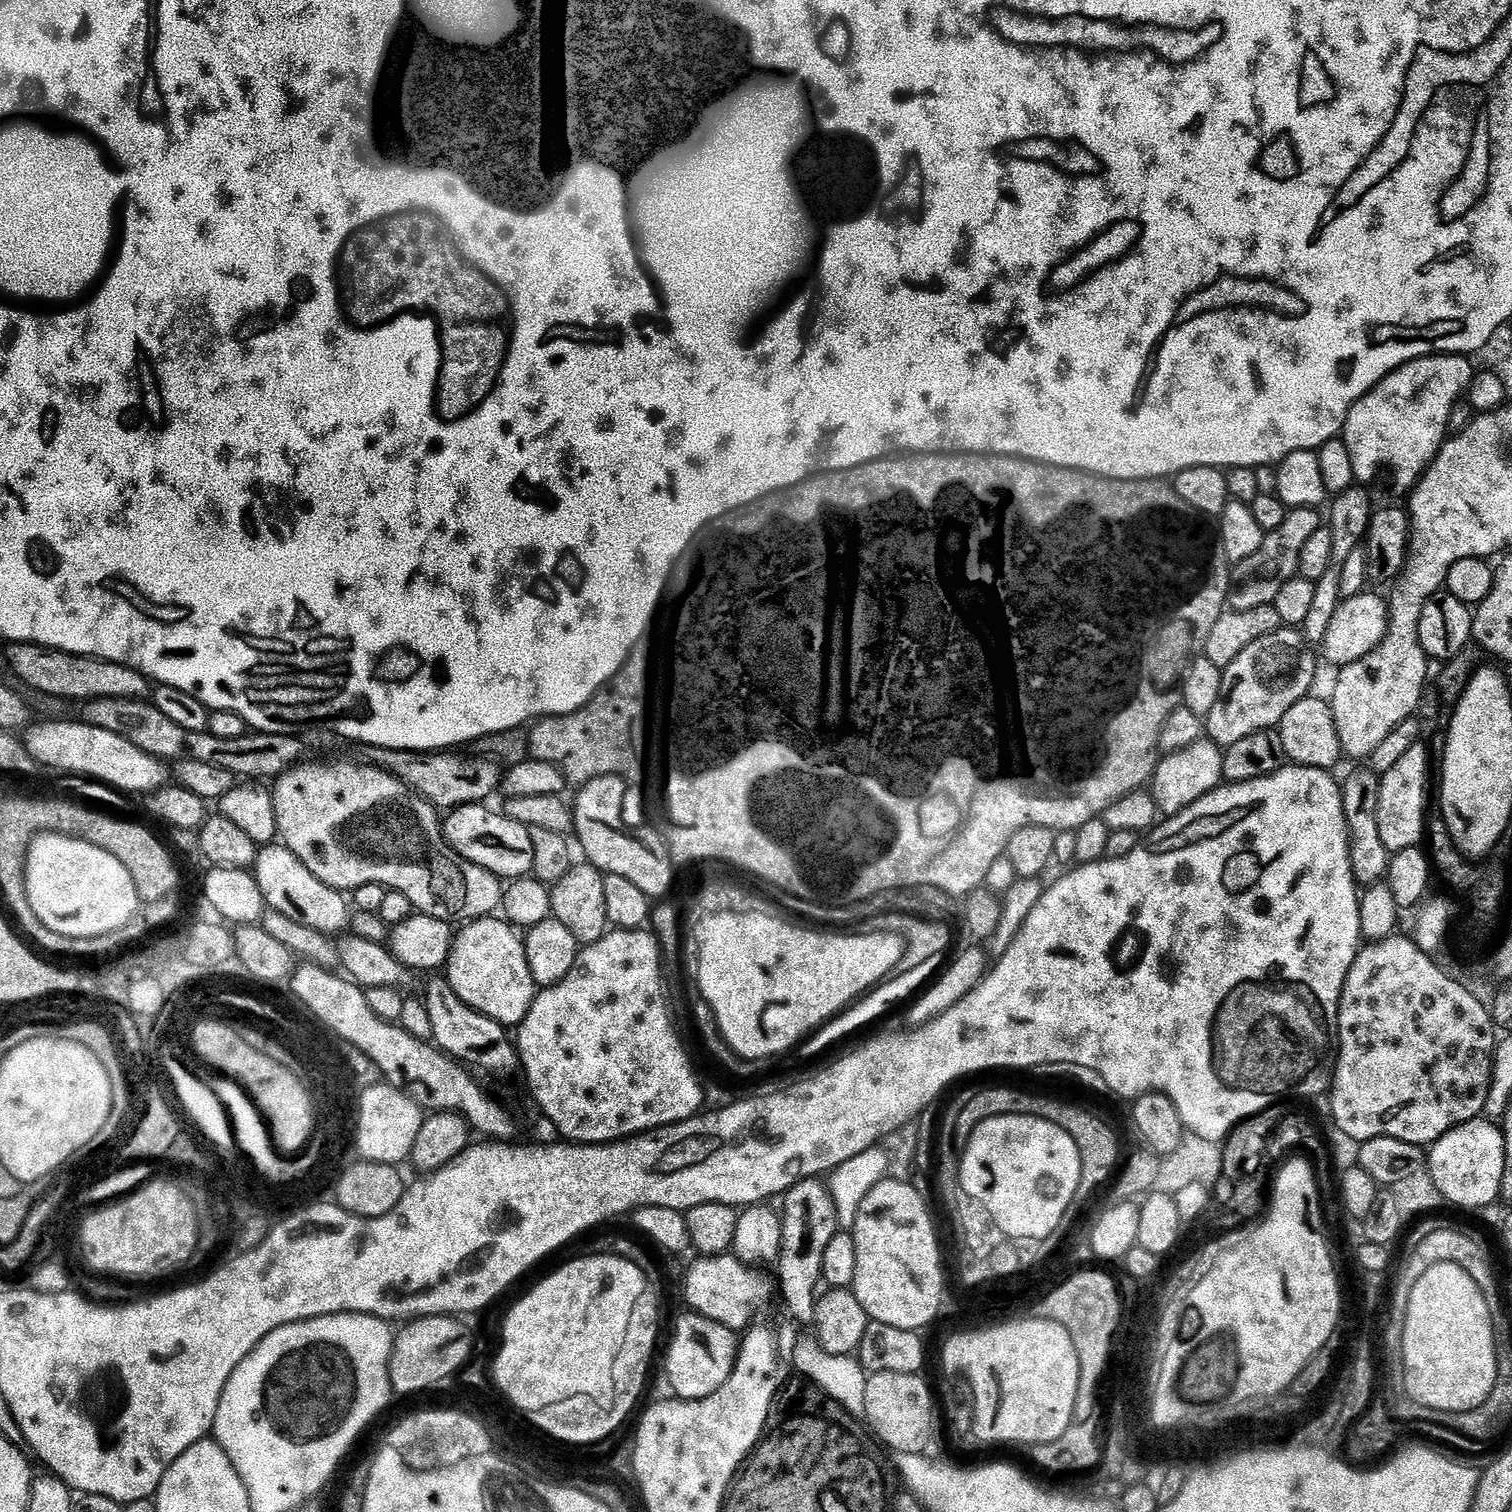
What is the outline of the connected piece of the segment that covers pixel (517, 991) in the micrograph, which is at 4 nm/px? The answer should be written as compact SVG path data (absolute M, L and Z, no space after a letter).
M495 915L486 916L482 920L470 920L463 925L464 928L455 933L452 938L452 949L448 955L448 963L446 965L446 975L450 986L454 990L454 994L458 994L458 998L462 998L462 1002L466 1002L466 1006L470 1006L474 1010L478 1010L482 1014L486 1014L491 1020L497 1020L498 1023L503 1025L508 1024L521 1024L526 1018L526 1014L530 1010L530 1006L534 1002L536 993L538 991L538 986L534 982L534 978L530 974L530 966L526 962L526 950L524 949L524 941L522 939L521 933L517 931L515 927L507 919L499 918L496 920Z

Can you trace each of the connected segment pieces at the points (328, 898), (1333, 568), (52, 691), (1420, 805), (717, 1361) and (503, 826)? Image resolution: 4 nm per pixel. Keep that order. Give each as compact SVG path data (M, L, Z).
M273 842L263 845L257 851L254 875L264 895L265 905L271 911L286 914L286 918L294 918L294 922L302 922L302 926L314 926L314 930L331 936L340 931L343 933L349 927L350 904L345 893L338 892L326 886L326 882L314 878L314 874L306 870L298 854L294 854L283 844Z
M1354 486L1350 490L1346 490L1342 494L1338 494L1332 501L1332 509L1329 510L1328 516L1326 512L1326 526L1333 534L1332 554L1329 558L1328 568L1319 580L1315 581L1314 599L1312 608L1308 613L1302 631L1305 640L1314 646L1321 645L1326 636L1326 630L1334 616L1334 611L1340 605L1340 584L1342 582L1342 571L1346 566L1347 558L1355 550L1361 547L1362 541L1368 535L1368 527L1372 521L1372 513L1374 511L1374 503L1368 497L1369 489L1364 486Z
M12 642L7 645L8 660L12 663L12 672L28 688L41 692L44 698L83 702L98 698L126 698L138 700L147 697L150 681L138 670L128 668L118 662L99 660L97 656L79 656L73 652L63 652L57 648L48 648L45 644L21 644Z
M1423 743L1410 746L1406 754L1388 772L1380 777L1380 793L1378 794L1378 834L1382 834L1382 842L1386 842L1389 853L1407 848L1415 848L1426 836L1426 815L1424 807L1428 804L1428 752Z
M687 1314L672 1332L672 1345L668 1348L668 1380L681 1400L701 1400L717 1392L730 1378L736 1365L737 1333L705 1316Z
M483 803L464 804L443 817L444 840L462 858L490 870L501 881L511 882L527 877L534 866L534 842L530 842L530 827L519 824L500 812L491 812Z

